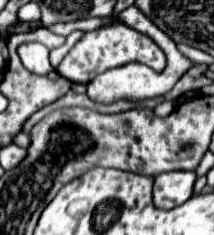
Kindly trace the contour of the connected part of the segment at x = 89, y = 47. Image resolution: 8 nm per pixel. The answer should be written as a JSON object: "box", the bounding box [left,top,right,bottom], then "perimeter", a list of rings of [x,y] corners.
{"box":[58,23,166,85],"perimeter":[[[114,23],[110,27],[100,27],[96,31],[88,31],[72,49],[70,53],[62,59],[62,63],[58,65],[58,73],[72,81],[72,83],[82,83],[88,85],[92,79],[96,79],[96,75],[114,69],[114,67],[122,67],[128,61],[138,61],[148,65],[150,69],[162,73],[166,67],[166,55],[164,51],[144,33],[138,33],[136,29],[124,25],[124,23]]]}

